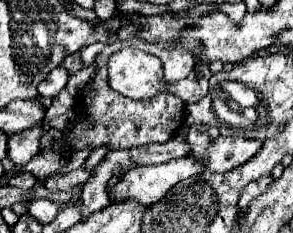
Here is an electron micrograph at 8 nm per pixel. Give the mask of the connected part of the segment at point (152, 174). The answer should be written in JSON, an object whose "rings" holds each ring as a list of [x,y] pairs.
{"rings":[[[193,156],[169,160],[155,166],[135,166],[109,190],[109,198],[111,202],[129,198],[149,206],[161,200],[177,182],[201,172],[205,172],[205,162]]]}

